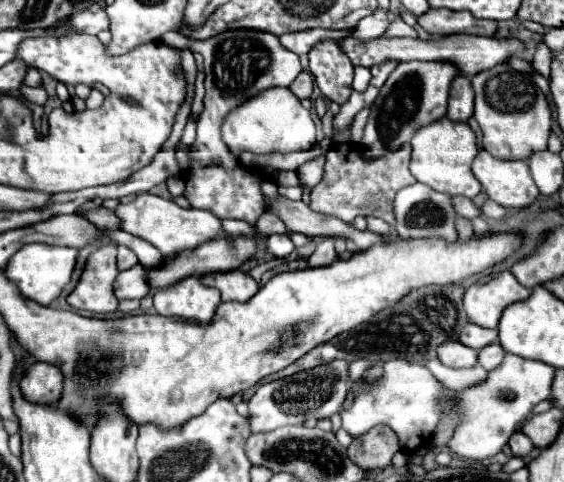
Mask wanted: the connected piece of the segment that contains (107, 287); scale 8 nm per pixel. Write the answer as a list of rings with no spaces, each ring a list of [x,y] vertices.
[[[113,244],[101,246],[85,260],[81,278],[75,290],[67,296],[67,302],[77,310],[89,310],[97,314],[115,312],[119,300],[113,294],[113,282],[117,278],[117,248]]]

